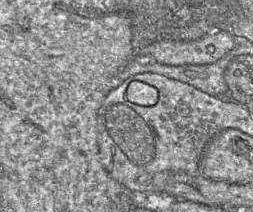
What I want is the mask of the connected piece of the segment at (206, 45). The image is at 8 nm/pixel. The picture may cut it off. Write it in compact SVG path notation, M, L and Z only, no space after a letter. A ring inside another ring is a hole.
M227 29L189 41L159 40L139 53L149 53L158 63L165 65L207 65L221 59L234 46L235 37Z

